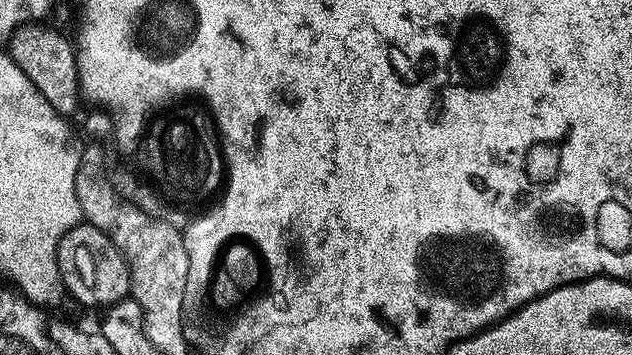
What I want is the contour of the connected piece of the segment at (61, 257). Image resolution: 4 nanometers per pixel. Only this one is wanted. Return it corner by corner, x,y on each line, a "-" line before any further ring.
82,222
63,234
57,246
57,265
64,291
89,308
118,304
130,295
129,267
123,254
93,224

